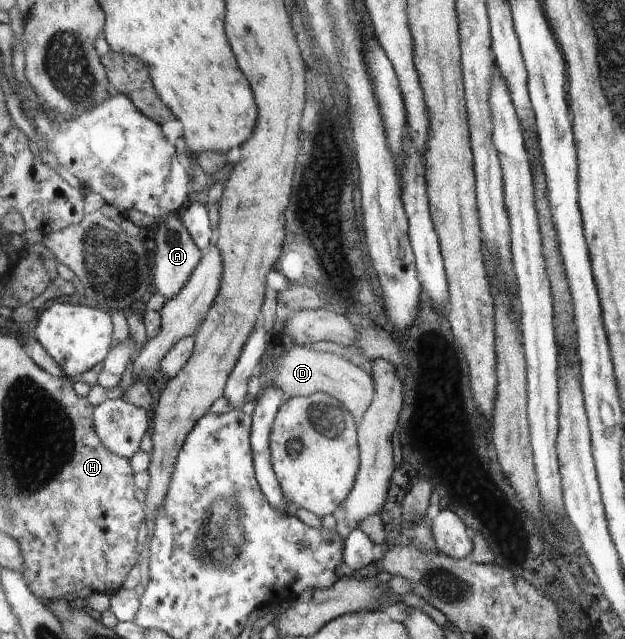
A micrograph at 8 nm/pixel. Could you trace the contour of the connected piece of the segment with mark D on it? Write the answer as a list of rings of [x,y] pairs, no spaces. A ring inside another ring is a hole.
[[[289,343],[285,347],[285,351],[278,360],[269,361],[264,374],[259,369],[254,373],[250,378],[248,391],[258,399],[268,386],[280,388],[289,396],[309,396],[314,392],[331,394],[332,397],[343,401],[345,408],[358,422],[369,408],[375,394],[371,375],[360,366],[352,364],[334,352],[319,352],[311,349],[310,346],[294,343]]]

